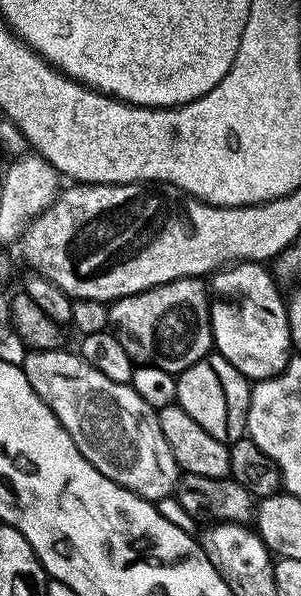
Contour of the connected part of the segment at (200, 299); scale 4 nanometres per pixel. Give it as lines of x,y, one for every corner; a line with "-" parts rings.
186,276
132,296
122,296
109,307
109,328
136,365
152,364
178,374
212,351
208,289
202,279

